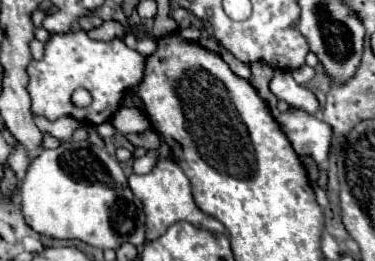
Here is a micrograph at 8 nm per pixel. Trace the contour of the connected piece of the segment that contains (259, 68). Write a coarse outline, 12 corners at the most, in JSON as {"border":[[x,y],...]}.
{"border":[[253,63],[253,85],[259,97],[273,109],[277,97],[269,91],[273,69]]}

